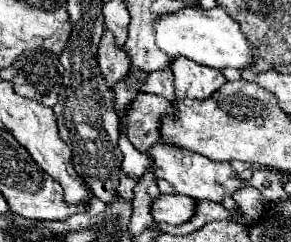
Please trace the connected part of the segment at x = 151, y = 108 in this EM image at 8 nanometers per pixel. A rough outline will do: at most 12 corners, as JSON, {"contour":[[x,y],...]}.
{"contour":[[140,92],[120,122],[142,154],[160,140],[166,98]]}

